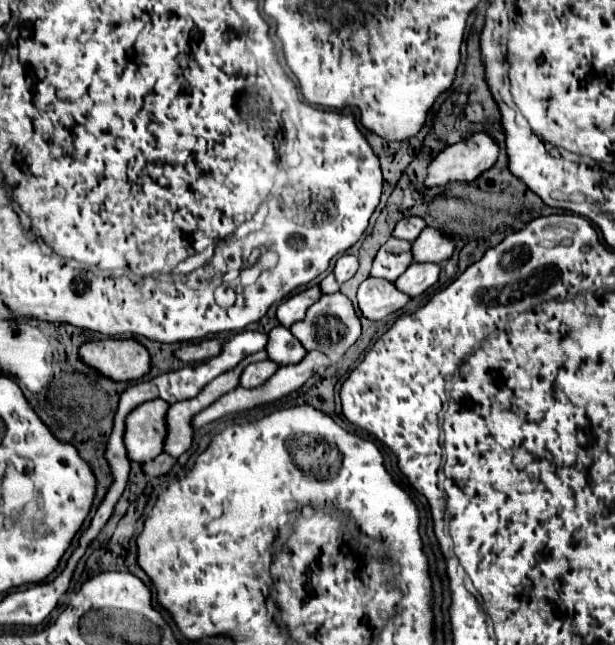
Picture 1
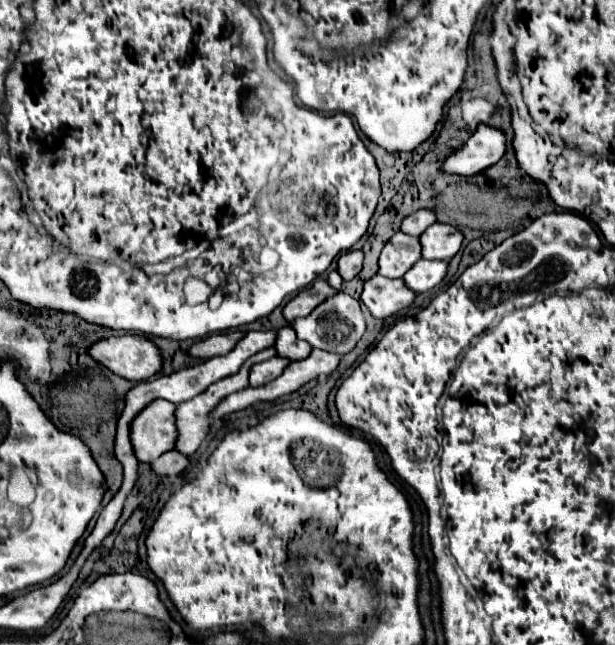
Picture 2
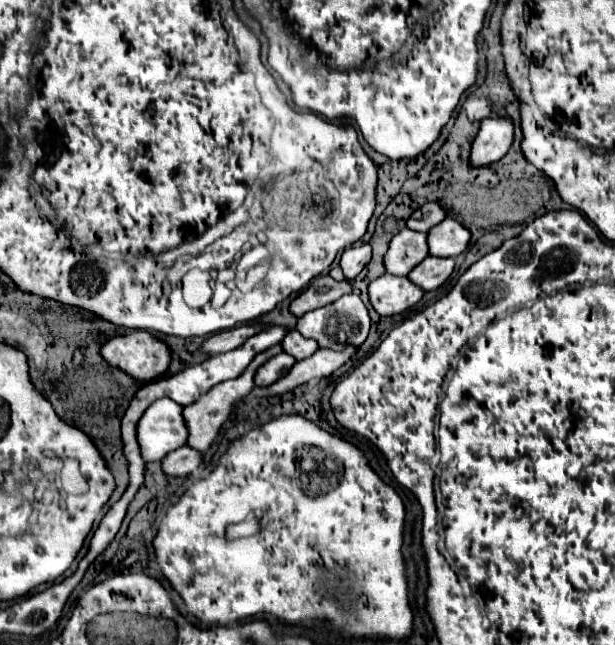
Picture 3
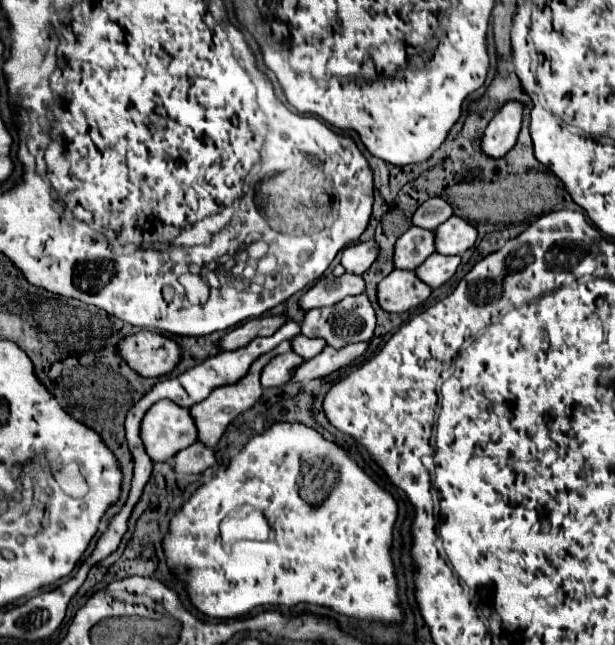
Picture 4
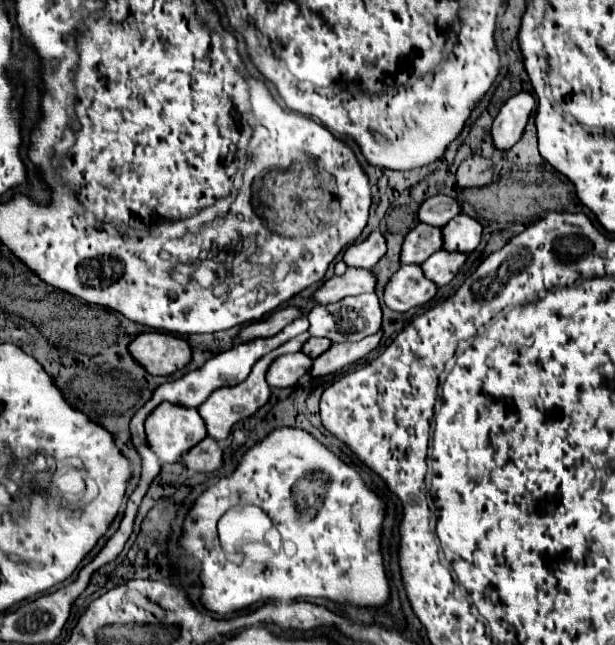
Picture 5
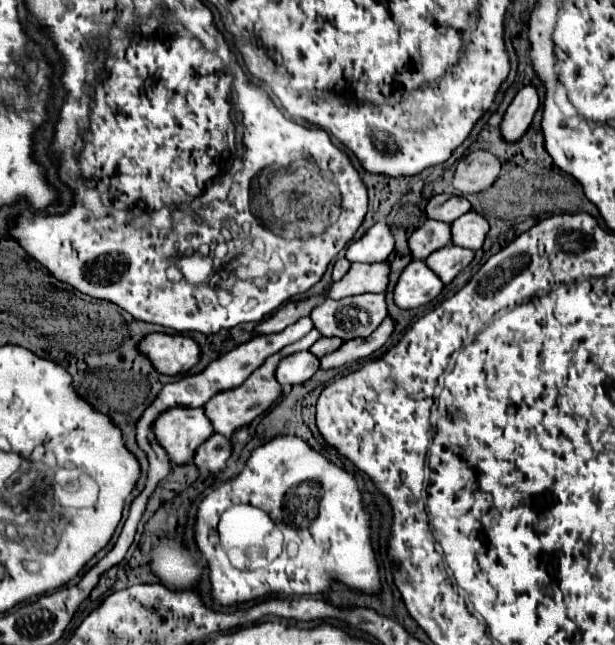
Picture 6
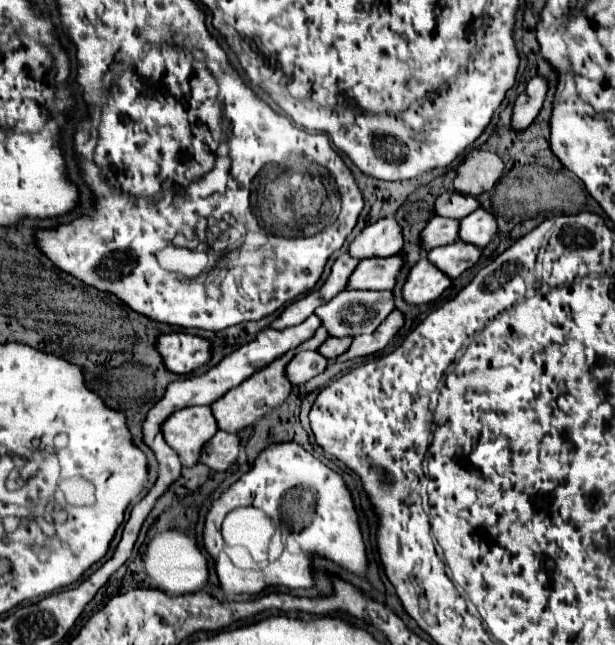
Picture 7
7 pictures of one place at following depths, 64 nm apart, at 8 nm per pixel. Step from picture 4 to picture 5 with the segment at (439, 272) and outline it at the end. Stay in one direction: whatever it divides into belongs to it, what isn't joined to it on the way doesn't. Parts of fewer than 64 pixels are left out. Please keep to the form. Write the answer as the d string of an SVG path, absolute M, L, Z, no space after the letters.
M434 252L424 264L422 272L426 274L428 280L432 280L436 286L448 284L460 270L460 266L466 262L466 254L462 252Z

